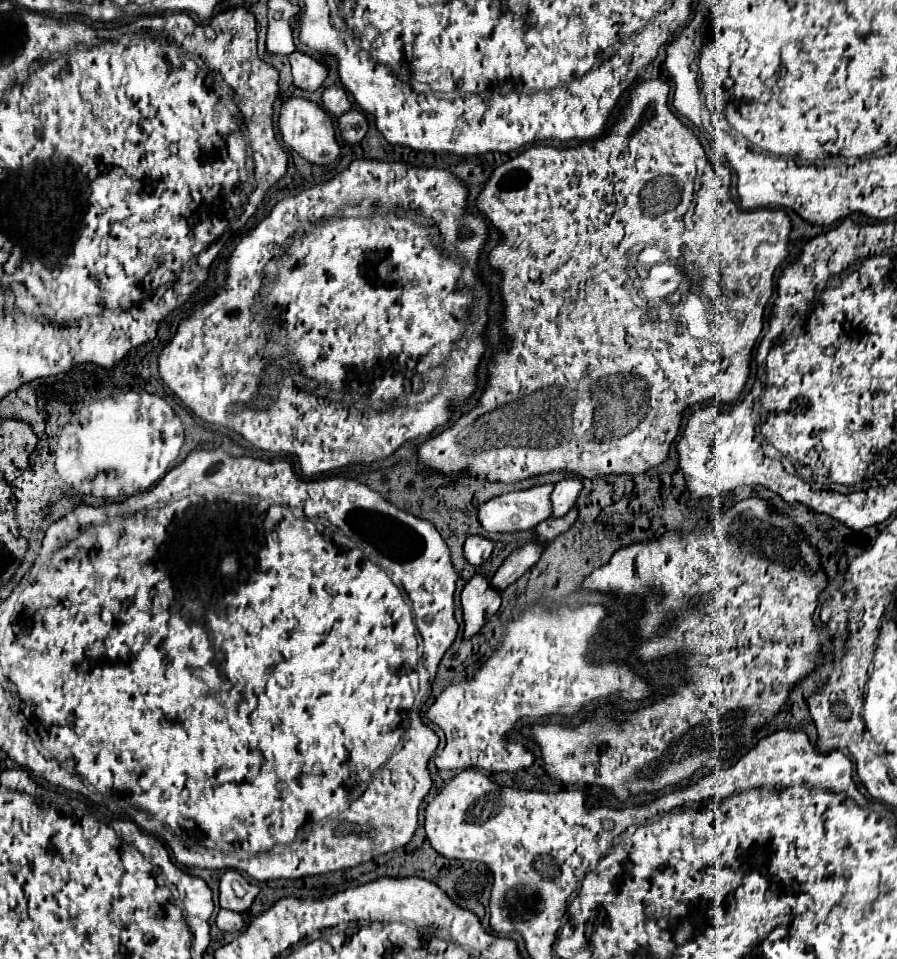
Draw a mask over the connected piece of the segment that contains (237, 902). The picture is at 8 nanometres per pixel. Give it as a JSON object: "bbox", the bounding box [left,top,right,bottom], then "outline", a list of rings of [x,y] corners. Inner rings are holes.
{"bbox":[220,871,258,913],"outline":[[[226,871],[222,875],[222,879],[220,879],[220,907],[222,909],[230,909],[230,911],[242,913],[242,911],[246,911],[252,905],[252,901],[254,901],[256,895],[258,895],[258,887],[250,885],[238,871]],[[232,881],[240,881],[242,887],[246,889],[246,895],[242,899],[238,899],[234,895]]]}

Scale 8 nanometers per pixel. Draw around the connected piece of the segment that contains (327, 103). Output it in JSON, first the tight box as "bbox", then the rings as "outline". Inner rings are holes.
{"bbox":[322,87,352,117],"outline":[[[326,87],[322,93],[322,105],[326,111],[330,111],[334,117],[340,117],[346,113],[352,105],[348,101],[348,95],[342,87]]]}

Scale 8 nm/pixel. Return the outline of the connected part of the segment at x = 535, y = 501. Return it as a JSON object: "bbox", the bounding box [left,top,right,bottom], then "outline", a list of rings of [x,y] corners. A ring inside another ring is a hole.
{"bbox":[478,483,554,533],"outline":[[[546,483],[546,485],[530,487],[524,491],[512,491],[512,493],[498,495],[480,505],[480,513],[478,513],[480,525],[492,533],[514,533],[514,531],[534,529],[540,521],[544,521],[546,517],[552,515],[552,501],[550,501],[552,489],[554,489],[554,485]]]}

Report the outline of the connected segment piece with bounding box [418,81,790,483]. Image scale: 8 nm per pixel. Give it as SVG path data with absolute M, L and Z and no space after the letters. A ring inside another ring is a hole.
M664 81L640 83L630 93L626 105L622 107L622 113L618 115L618 119L614 121L614 125L608 129L606 135L584 141L576 147L536 145L536 147L526 149L518 157L510 159L508 163L500 165L492 173L488 183L484 185L484 191L480 193L476 205L492 221L492 225L500 229L504 235L502 243L490 253L490 265L496 267L502 275L505 319L501 328L502 333L510 340L510 351L498 353L494 361L488 365L490 379L488 379L486 391L480 397L478 407L464 413L448 431L442 431L440 435L428 439L426 443L418 447L420 461L426 463L430 469L442 471L446 475L468 469L474 477L482 475L490 481L502 481L502 483L516 483L532 475L542 475L550 471L568 471L568 473L574 473L578 477L588 477L588 479L594 479L598 475L610 475L610 473L616 473L616 475L644 473L646 469L652 469L654 465L666 459L668 449L678 435L680 413L688 405L696 405L702 401L710 401L710 403L716 401L718 405L718 403L730 403L740 397L740 393L744 391L748 373L750 373L748 365L750 365L752 347L756 345L760 331L764 327L764 307L768 299L772 297L774 271L788 255L786 247L788 247L790 219L783 209L758 208L748 211L732 201L730 173L726 173L724 177L718 177L712 171L712 165L706 161L706 153L702 151L698 137L670 111L668 83ZM692 197L696 197L696 207L704 207L702 211L710 211L710 239L694 239L694 233L684 227L682 217L686 215L692 203ZM648 245L656 245L666 253L686 253L686 257L694 261L694 265L702 273L702 287L700 287L702 295L706 295L712 305L718 299L721 301L719 307L708 305L707 323L686 322L682 323L683 327L676 327L670 321L652 319L652 313L648 311L648 303L644 295L634 285L638 279L634 271L636 253Z

